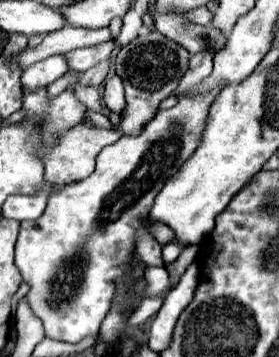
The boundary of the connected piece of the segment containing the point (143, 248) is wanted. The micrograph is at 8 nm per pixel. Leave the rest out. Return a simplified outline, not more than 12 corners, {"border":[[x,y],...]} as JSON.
{"border":[[144,228],[136,252],[145,266],[163,266],[162,247]]}

